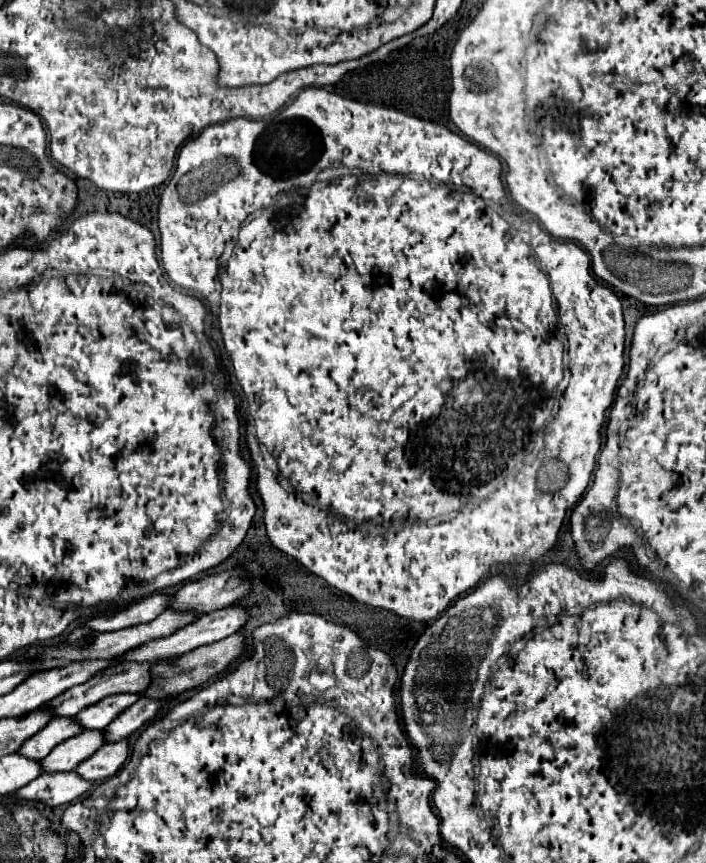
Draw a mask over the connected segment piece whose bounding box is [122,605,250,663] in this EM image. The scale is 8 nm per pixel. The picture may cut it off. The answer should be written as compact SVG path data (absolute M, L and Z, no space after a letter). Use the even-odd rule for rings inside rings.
M228 605L228 607L222 607L218 611L212 611L210 615L202 615L196 623L192 623L190 627L182 627L180 631L176 631L174 635L170 637L164 637L164 639L156 639L156 641L150 641L150 643L144 643L140 647L136 647L134 651L128 651L122 655L124 661L156 661L156 659L170 659L170 657L178 657L178 655L184 655L196 647L202 647L202 645L210 645L214 641L220 641L236 631L240 631L250 619L250 609L244 607L244 605Z

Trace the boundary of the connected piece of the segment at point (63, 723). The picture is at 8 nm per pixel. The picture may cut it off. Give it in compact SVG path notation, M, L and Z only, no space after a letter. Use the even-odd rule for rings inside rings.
M62 717L62 719L52 719L42 731L32 735L18 753L26 755L28 759L44 759L58 743L82 733L82 725L78 723L76 717Z

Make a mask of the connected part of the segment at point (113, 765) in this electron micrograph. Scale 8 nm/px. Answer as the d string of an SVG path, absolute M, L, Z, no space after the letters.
M122 739L118 743L106 743L82 765L78 765L76 773L88 781L102 781L116 775L116 771L124 765L126 757L128 757L128 739Z

